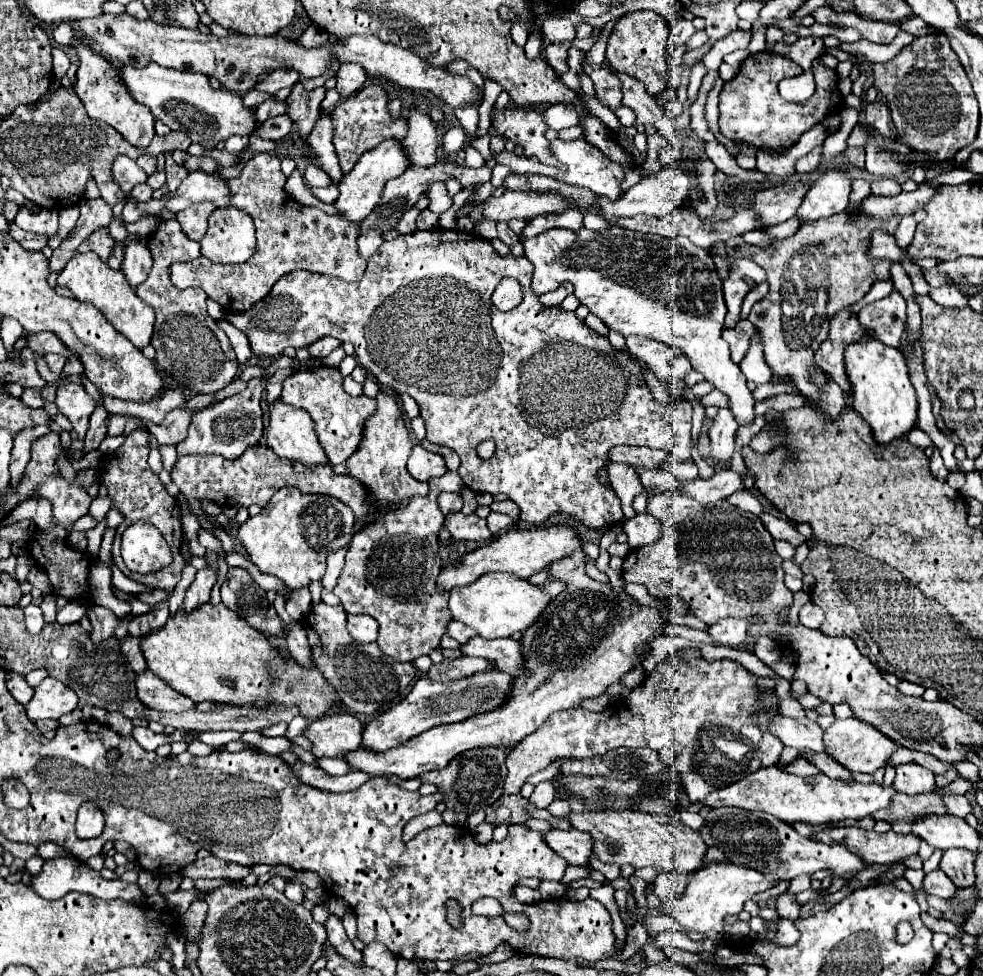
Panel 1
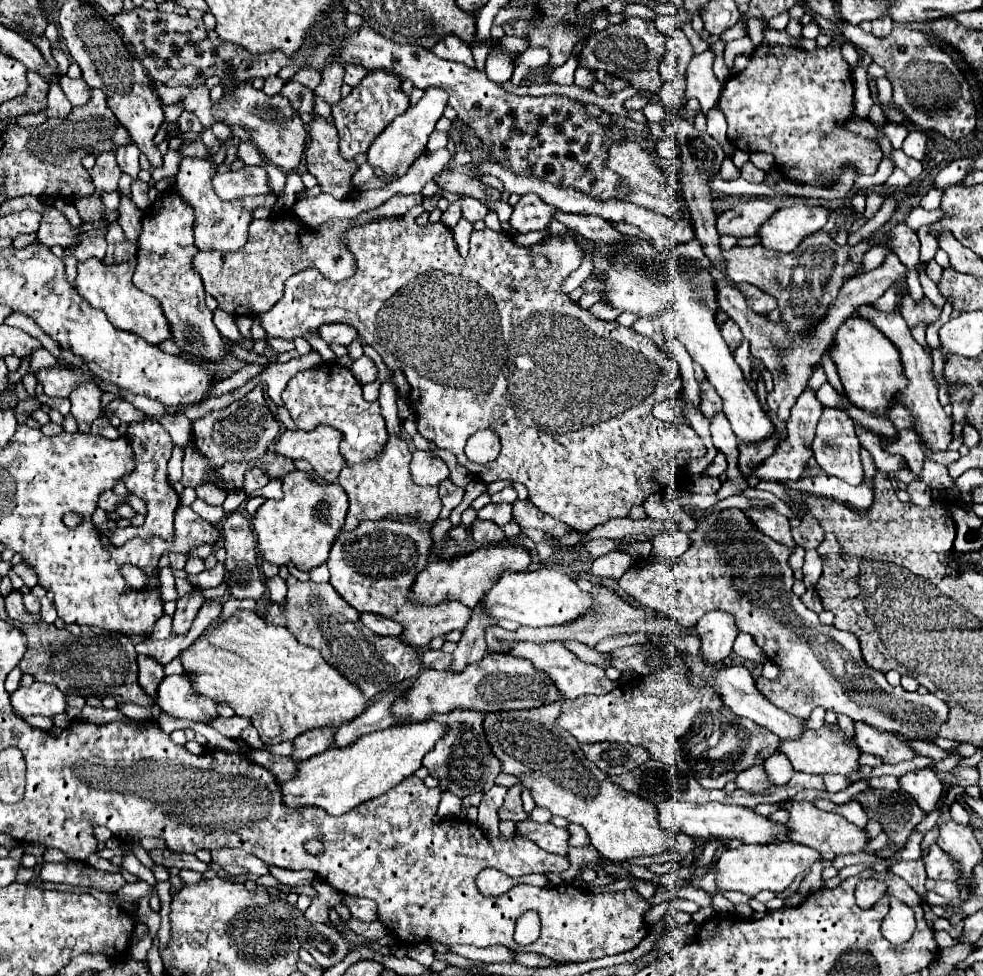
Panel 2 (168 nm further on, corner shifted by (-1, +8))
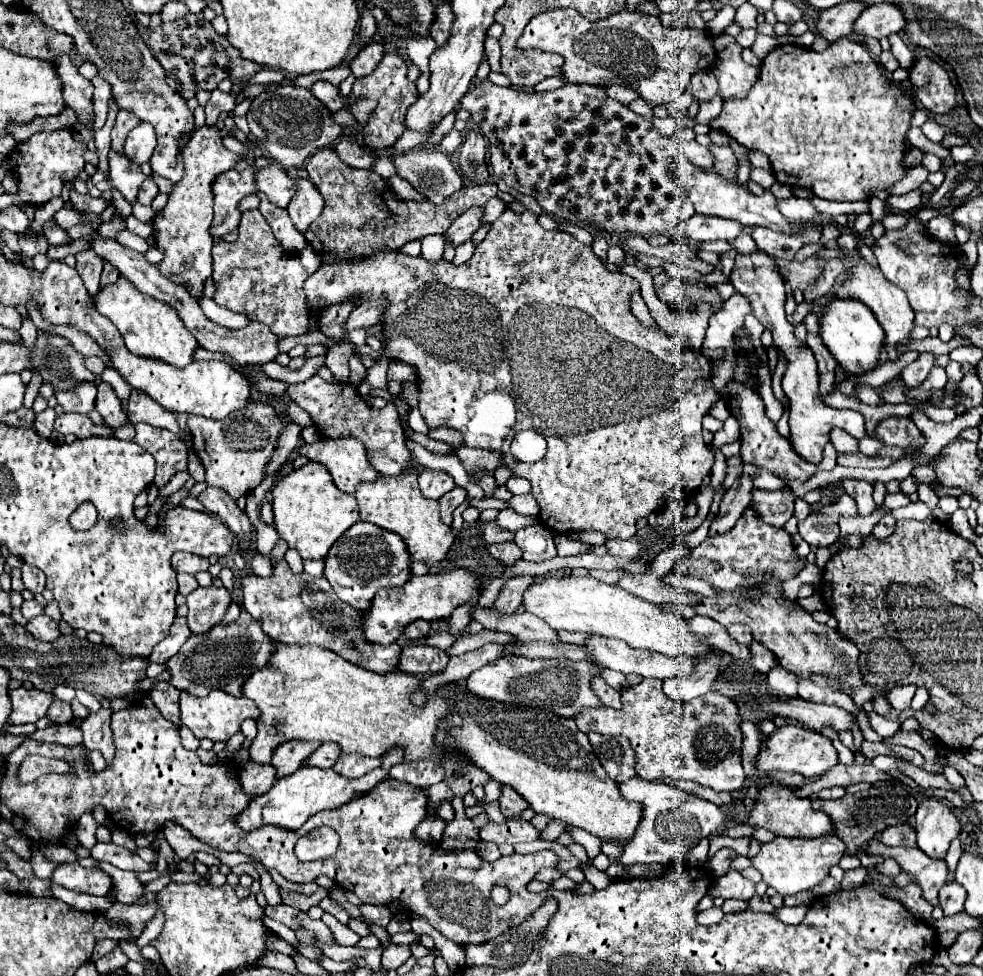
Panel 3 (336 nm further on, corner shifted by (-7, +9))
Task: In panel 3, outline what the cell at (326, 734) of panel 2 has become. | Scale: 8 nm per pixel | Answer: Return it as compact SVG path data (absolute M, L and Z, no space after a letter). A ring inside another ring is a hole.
M288 740L280 744L272 752L272 766L276 768L276 778L284 778L300 768L304 758L312 754L312 750L318 748L318 742L300 742L300 740Z

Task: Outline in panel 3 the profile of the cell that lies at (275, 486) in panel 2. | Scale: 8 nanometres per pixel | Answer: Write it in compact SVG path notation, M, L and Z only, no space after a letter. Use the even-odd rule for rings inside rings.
M324 438L314 444L304 444L298 452L324 464L332 474L334 484L346 494L354 494L358 484L374 482L378 478L378 472L368 462L362 442L356 438Z

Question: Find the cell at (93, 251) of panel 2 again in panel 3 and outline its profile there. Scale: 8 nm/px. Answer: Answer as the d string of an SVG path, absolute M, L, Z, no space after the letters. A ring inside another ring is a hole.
M84 250L76 254L76 270L84 280L84 286L90 296L98 292L98 282L100 282L100 272L102 272L104 260L94 252L94 250Z

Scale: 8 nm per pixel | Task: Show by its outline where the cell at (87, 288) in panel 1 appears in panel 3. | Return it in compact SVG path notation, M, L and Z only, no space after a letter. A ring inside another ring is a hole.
M120 276L116 284L100 290L94 296L94 304L102 316L106 316L106 318L110 318L110 322L114 322L114 326L120 330L128 350L136 356L156 358L156 360L164 360L176 368L184 368L194 360L196 348L200 348L200 344L196 344L196 338L186 330L186 326L176 316L176 310L172 310L168 304L162 304L162 302L138 292L132 286L132 282L128 282L128 278L124 278L124 276Z

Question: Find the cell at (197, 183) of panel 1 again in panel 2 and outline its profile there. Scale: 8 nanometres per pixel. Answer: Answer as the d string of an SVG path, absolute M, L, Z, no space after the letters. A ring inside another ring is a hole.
M244 165L238 171L216 173L212 179L216 195L224 201L240 199L246 195L264 195L270 193L266 183L266 171L258 165Z

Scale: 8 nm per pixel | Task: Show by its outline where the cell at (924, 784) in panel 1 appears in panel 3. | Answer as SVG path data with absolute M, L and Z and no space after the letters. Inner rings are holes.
M924 798L914 814L918 848L930 858L946 858L950 842L960 834L960 822L950 812L950 808L936 800Z

